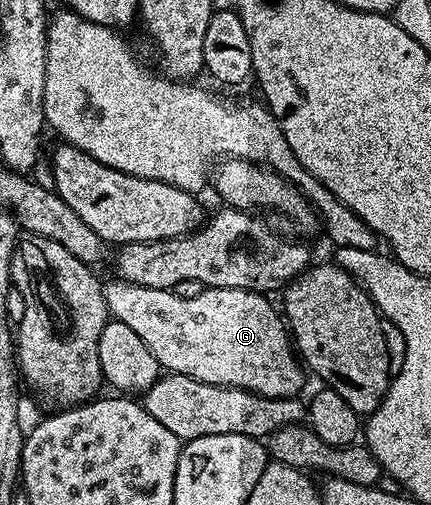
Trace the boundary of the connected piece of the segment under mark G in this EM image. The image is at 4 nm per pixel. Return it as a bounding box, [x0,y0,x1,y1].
[102,279,306,398]

